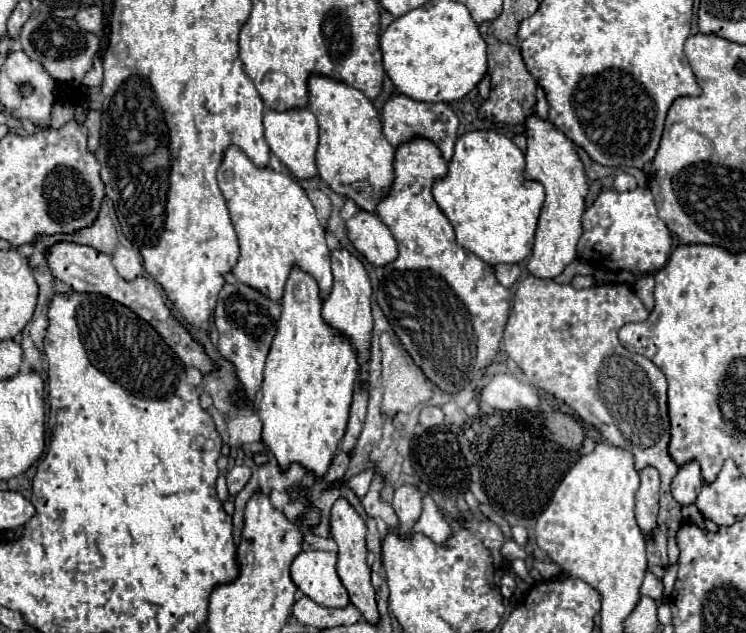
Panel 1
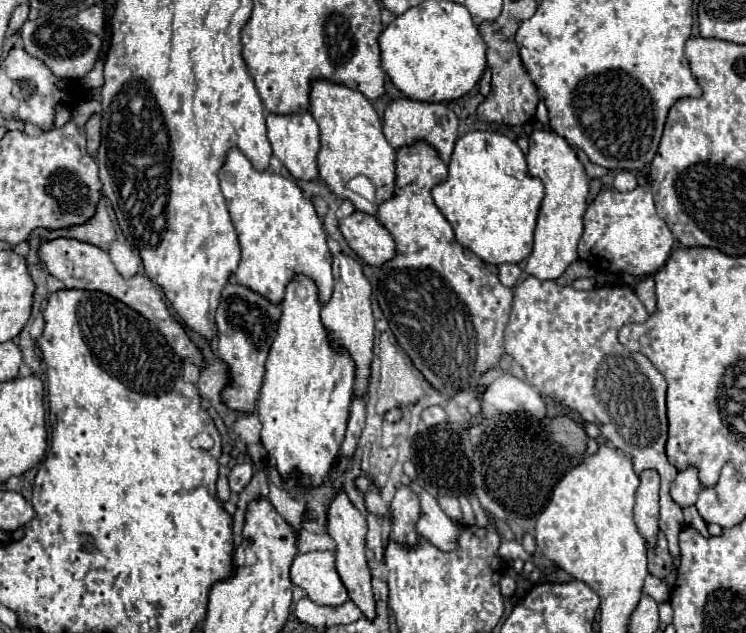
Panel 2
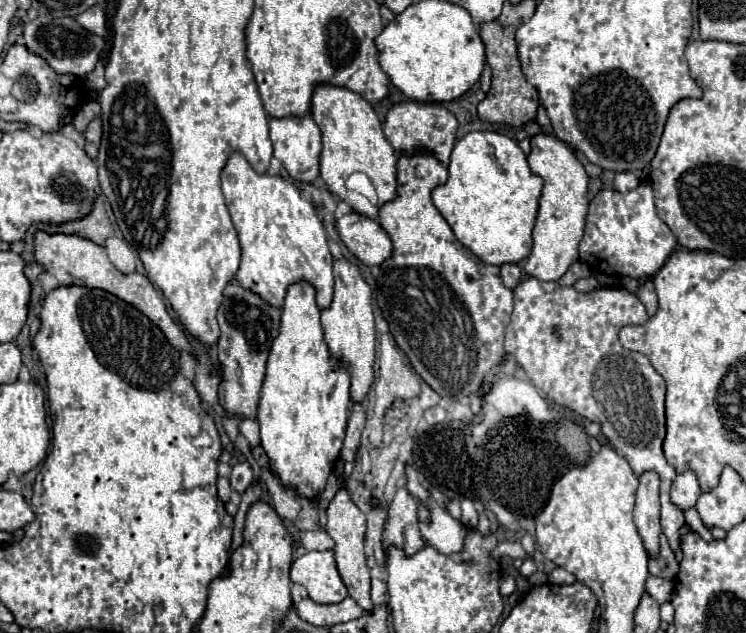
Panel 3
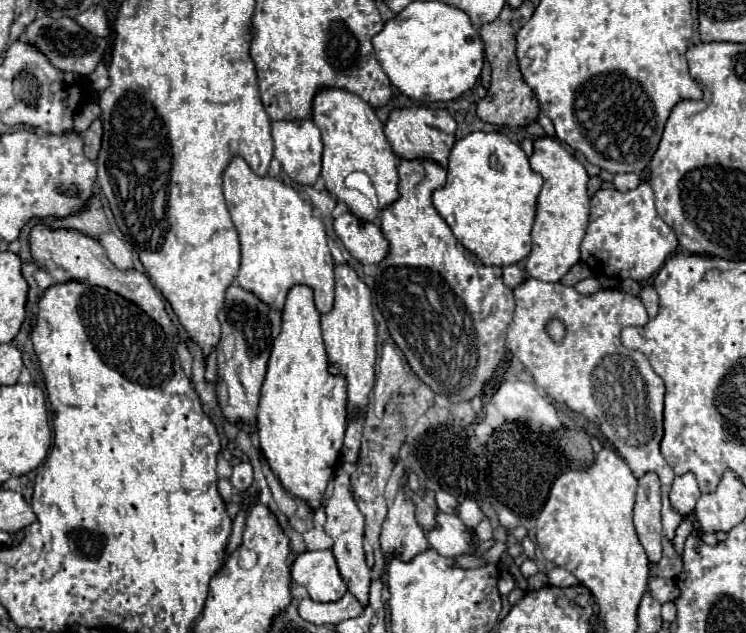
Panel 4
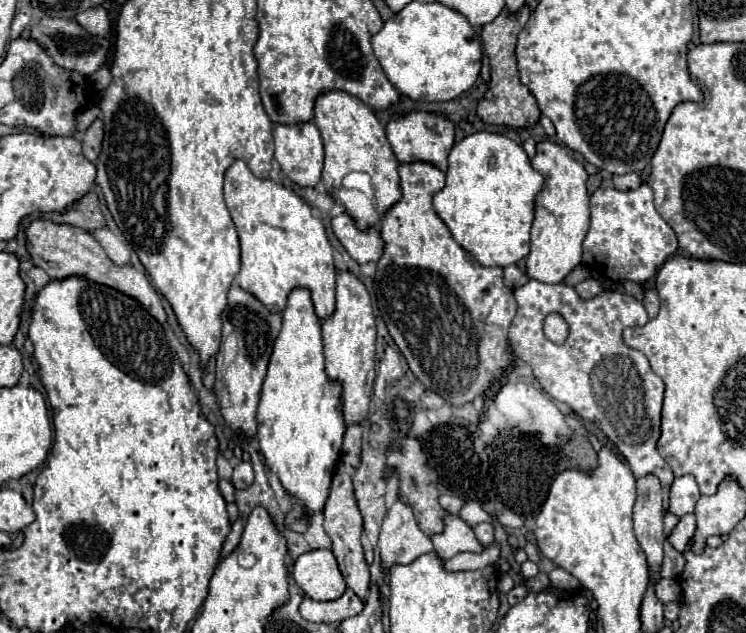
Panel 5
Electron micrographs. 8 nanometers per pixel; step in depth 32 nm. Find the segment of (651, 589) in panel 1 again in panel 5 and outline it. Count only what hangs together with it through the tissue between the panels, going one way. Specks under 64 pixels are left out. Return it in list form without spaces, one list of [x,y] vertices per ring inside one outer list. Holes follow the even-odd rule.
[[[660,578],[656,582],[656,596],[662,604],[668,604],[668,602],[678,602],[680,596],[682,596],[682,588],[678,584],[678,580],[666,580],[666,578]]]

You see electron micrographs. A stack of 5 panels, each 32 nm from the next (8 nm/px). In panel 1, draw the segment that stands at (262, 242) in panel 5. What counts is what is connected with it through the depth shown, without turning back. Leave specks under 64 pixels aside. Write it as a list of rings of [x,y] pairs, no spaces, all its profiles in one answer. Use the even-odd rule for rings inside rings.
[[[238,146],[226,150],[222,166],[218,168],[218,186],[226,198],[240,242],[240,260],[232,270],[238,282],[278,302],[284,294],[290,270],[298,266],[302,272],[316,278],[320,296],[326,300],[332,290],[330,250],[324,238],[326,232],[302,186],[282,172],[256,168]]]

